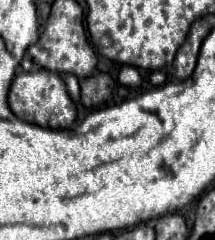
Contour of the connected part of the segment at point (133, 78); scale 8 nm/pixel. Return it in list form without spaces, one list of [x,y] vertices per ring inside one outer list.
[[[123,65],[118,75],[118,80],[124,85],[138,87],[142,83],[142,78],[135,67]]]

